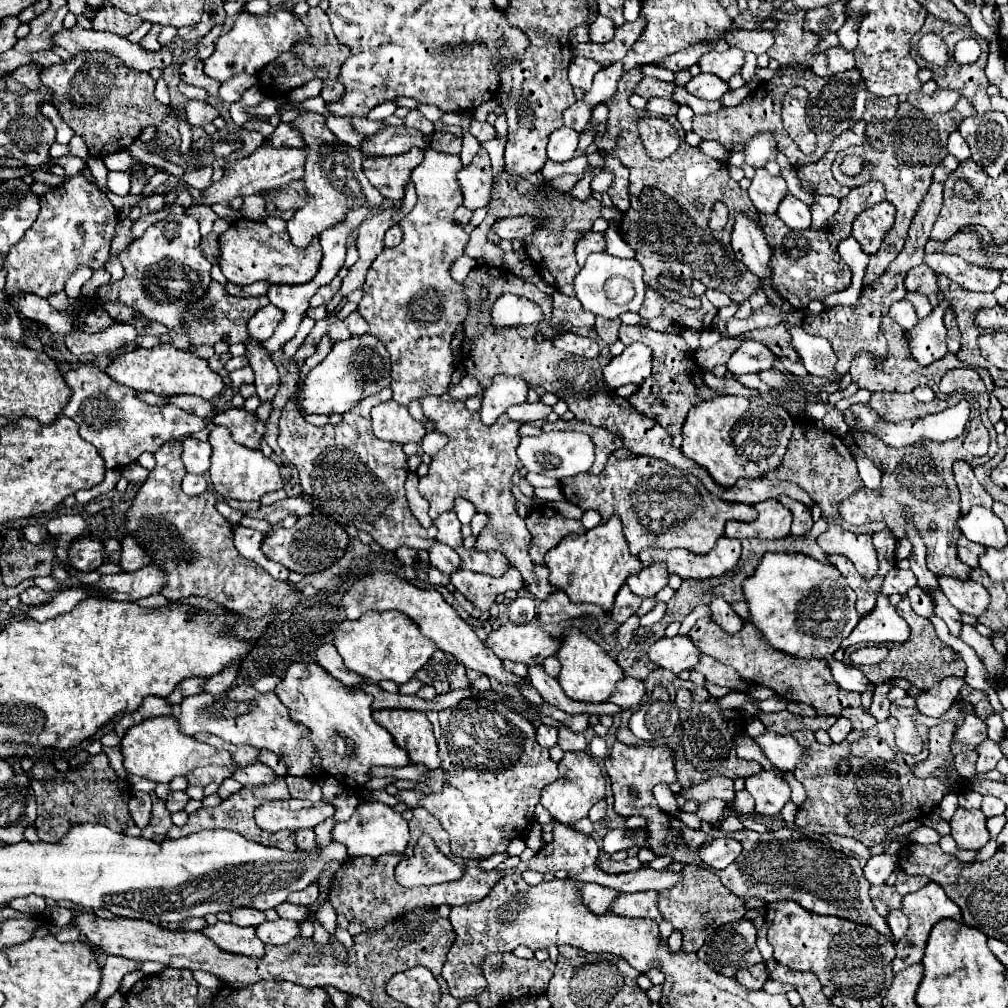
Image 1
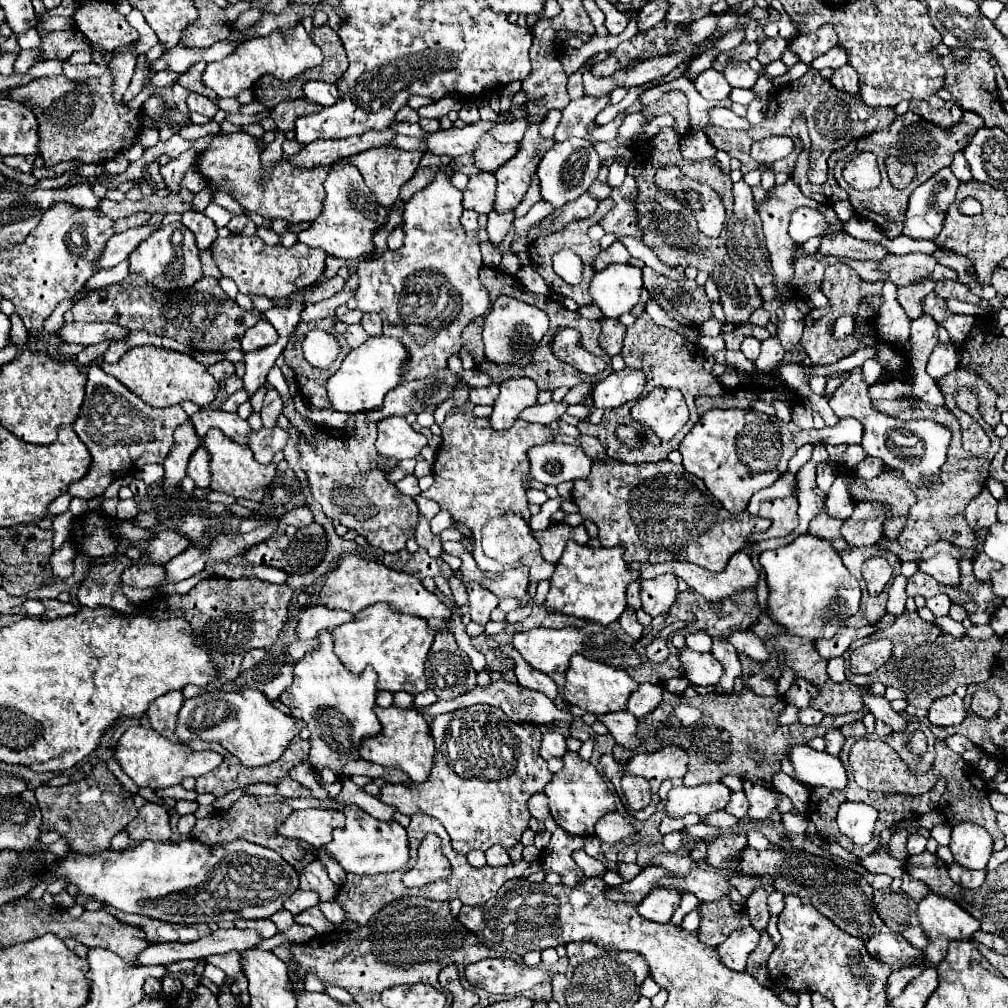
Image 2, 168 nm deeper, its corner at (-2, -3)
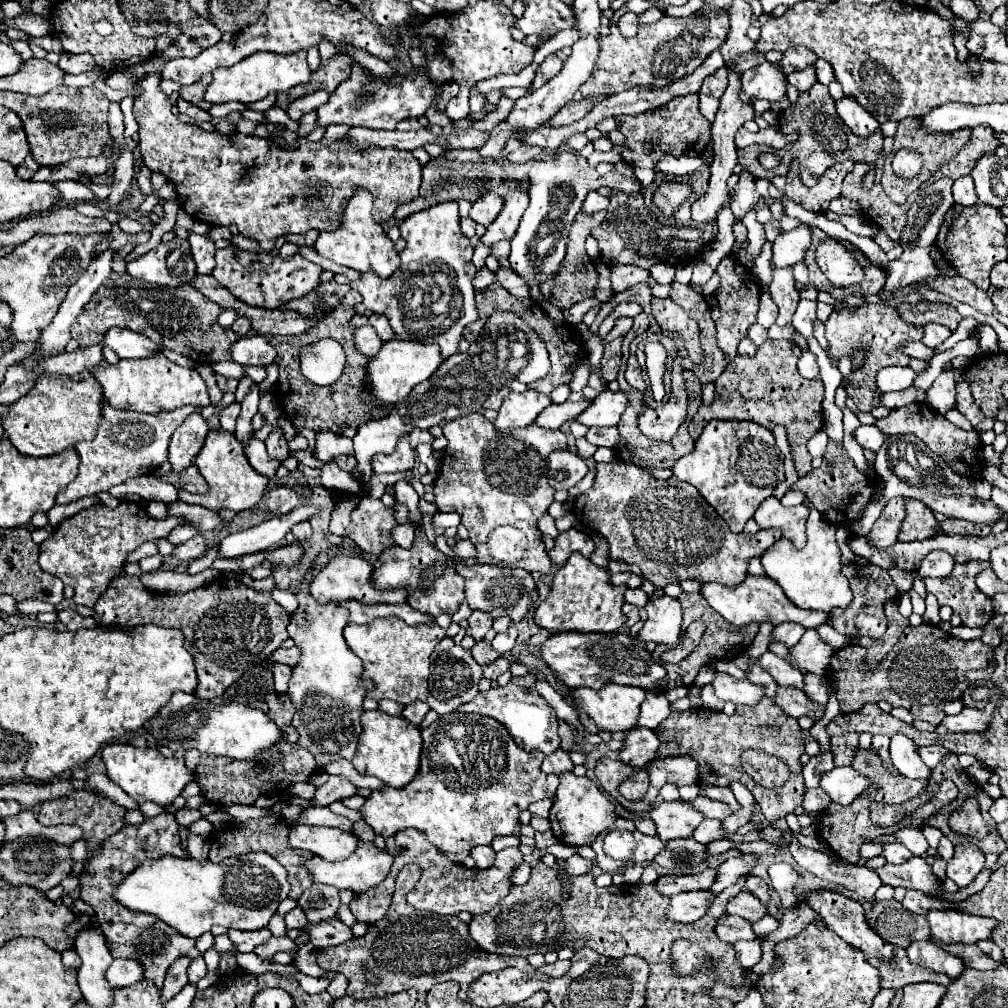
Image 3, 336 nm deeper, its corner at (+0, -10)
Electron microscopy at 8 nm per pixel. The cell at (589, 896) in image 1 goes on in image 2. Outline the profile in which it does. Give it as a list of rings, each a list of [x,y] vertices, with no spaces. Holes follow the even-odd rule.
[[[648,866],[644,868],[632,882],[624,882],[622,886],[616,886],[612,890],[606,892],[606,896],[610,900],[616,902],[640,902],[642,898],[646,898],[646,894],[656,888],[658,880],[664,876],[672,876],[666,868],[660,866]]]

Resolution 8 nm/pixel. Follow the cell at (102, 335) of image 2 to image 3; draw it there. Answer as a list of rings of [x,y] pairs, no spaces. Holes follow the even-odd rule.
[[[112,327],[104,333],[102,345],[110,347],[120,359],[150,357],[152,353],[158,351],[158,345],[148,337],[134,333],[130,329],[118,329],[118,327]]]

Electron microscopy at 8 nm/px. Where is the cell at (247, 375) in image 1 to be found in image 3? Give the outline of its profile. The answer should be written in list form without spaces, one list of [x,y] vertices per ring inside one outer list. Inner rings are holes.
[[[232,403],[232,405],[224,407],[224,409],[220,411],[220,425],[222,425],[222,429],[226,429],[226,431],[230,431],[230,433],[234,433],[238,413],[240,413],[240,403]]]

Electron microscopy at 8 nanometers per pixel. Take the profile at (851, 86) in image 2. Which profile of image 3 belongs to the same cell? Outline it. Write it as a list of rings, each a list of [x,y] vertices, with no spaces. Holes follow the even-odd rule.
[[[844,95],[842,99],[836,101],[836,109],[838,109],[838,115],[844,119],[844,123],[860,137],[868,137],[880,127],[878,121],[864,107],[860,107],[854,97]]]

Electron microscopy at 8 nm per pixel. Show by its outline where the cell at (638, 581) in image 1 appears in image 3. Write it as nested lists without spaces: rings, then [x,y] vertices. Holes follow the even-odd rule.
[[[662,595],[658,599],[650,599],[646,603],[646,611],[648,611],[648,619],[642,631],[638,633],[638,639],[676,645],[680,637],[680,621],[682,621],[680,601]]]

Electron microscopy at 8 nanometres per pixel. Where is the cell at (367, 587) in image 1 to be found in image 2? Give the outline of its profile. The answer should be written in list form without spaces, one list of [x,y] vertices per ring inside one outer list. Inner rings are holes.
[[[346,554],[334,562],[324,580],[324,586],[320,588],[320,602],[332,610],[348,610],[352,614],[358,614],[366,606],[386,602],[398,612],[426,618],[428,624],[436,626],[438,630],[444,628],[444,620],[450,618],[450,610],[432,592],[428,592],[418,578],[390,570],[380,562],[366,560],[358,554]]]

